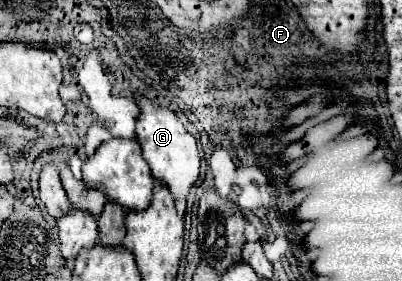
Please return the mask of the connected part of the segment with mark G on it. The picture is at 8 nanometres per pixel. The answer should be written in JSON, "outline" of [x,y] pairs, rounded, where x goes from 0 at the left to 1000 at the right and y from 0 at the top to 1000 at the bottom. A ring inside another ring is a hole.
{"outline":[[[336,342],[341,377],[351,384],[351,413],[341,420],[341,505],[356,527],[356,562],[371,584],[371,605],[381,619],[381,633],[415,662],[425,698],[435,705],[435,719],[445,705],[460,705],[475,676],[475,662],[495,641],[500,619],[500,591],[495,591],[495,534],[490,534],[490,505],[485,491],[455,456],[455,441],[440,427],[440,413],[405,384],[381,370],[371,349],[361,342]]]}

